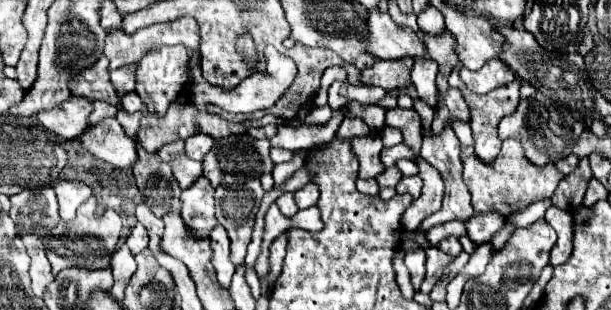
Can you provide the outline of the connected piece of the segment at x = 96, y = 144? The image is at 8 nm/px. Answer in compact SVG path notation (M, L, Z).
M115 118L101 120L101 124L87 128L79 140L93 156L117 168L129 168L137 162L137 140L129 138Z

